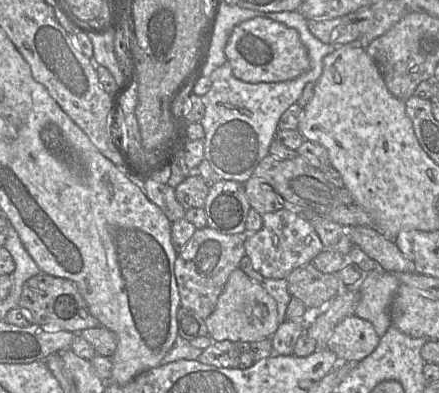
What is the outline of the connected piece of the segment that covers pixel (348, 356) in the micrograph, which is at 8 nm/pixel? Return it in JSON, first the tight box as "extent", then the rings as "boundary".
{"extent":[326,315,379,363],"boundary":[[[351,315],[336,325],[326,347],[340,362],[357,363],[374,351],[379,340],[369,321]]]}

